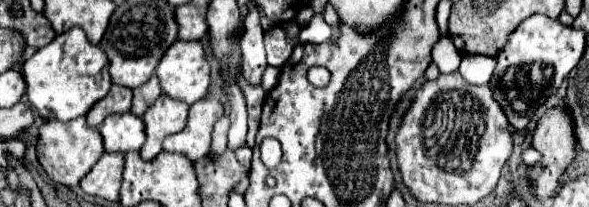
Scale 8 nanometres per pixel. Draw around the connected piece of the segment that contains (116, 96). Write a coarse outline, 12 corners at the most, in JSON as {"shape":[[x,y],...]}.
{"shape":[[112,85],[88,113],[90,127],[114,113],[130,111],[132,91]]}

